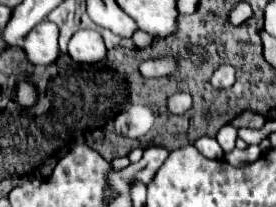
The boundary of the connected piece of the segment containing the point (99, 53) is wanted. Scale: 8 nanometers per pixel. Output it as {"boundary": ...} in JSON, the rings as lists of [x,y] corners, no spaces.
{"boundary":[[[81,30],[69,42],[69,56],[79,64],[97,64],[105,60],[107,48],[95,30]]]}

